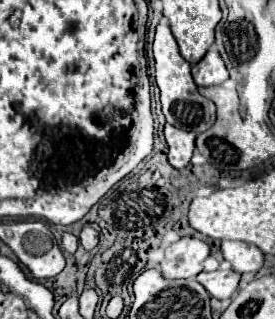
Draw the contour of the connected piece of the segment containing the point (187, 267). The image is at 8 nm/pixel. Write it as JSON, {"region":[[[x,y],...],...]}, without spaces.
{"region":[[[181,237],[165,249],[161,273],[165,279],[197,277],[203,271],[203,261],[209,255],[209,245],[195,237]]]}

